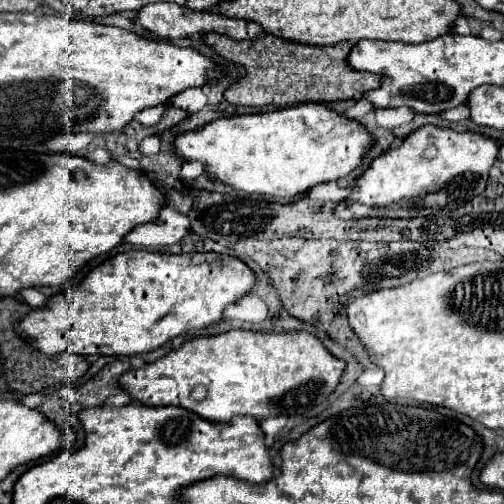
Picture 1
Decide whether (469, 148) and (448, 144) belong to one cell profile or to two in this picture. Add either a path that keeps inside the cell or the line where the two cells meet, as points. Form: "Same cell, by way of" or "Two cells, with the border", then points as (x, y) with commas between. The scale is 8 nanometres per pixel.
Same cell, by way of (455, 157)

